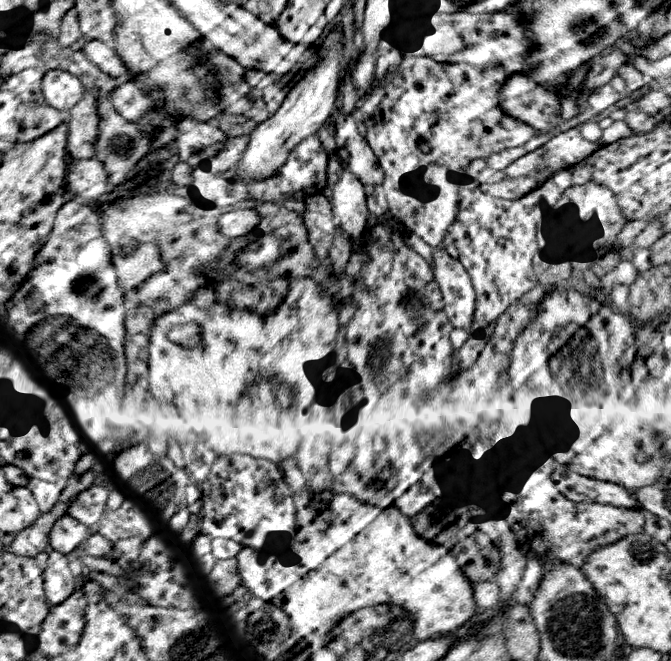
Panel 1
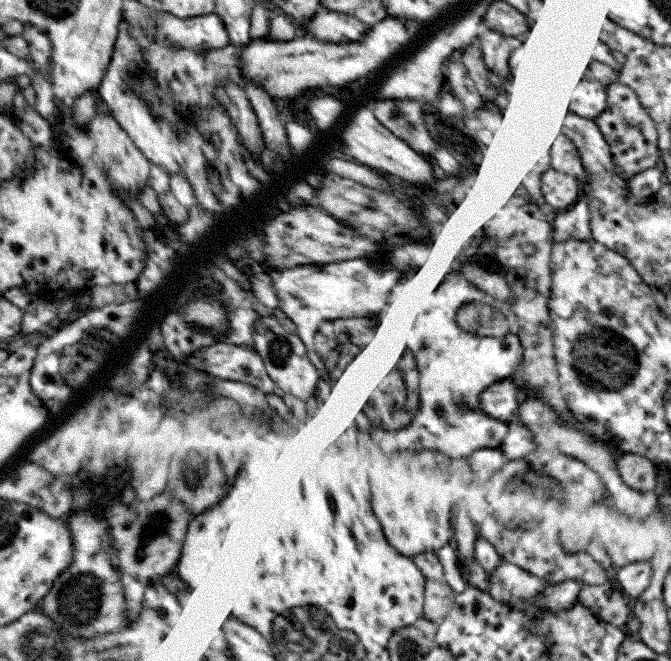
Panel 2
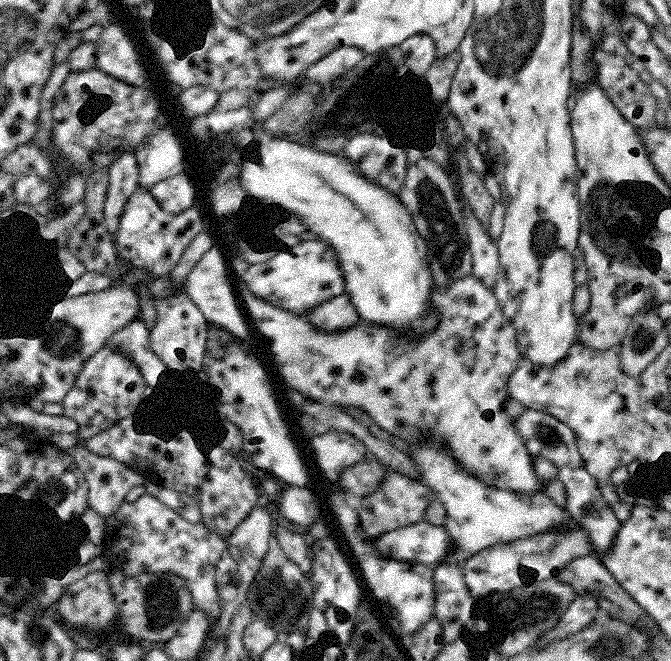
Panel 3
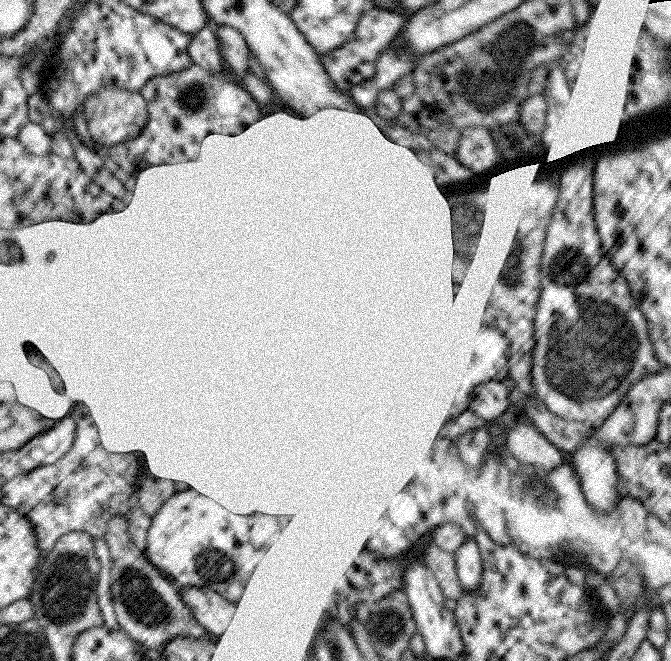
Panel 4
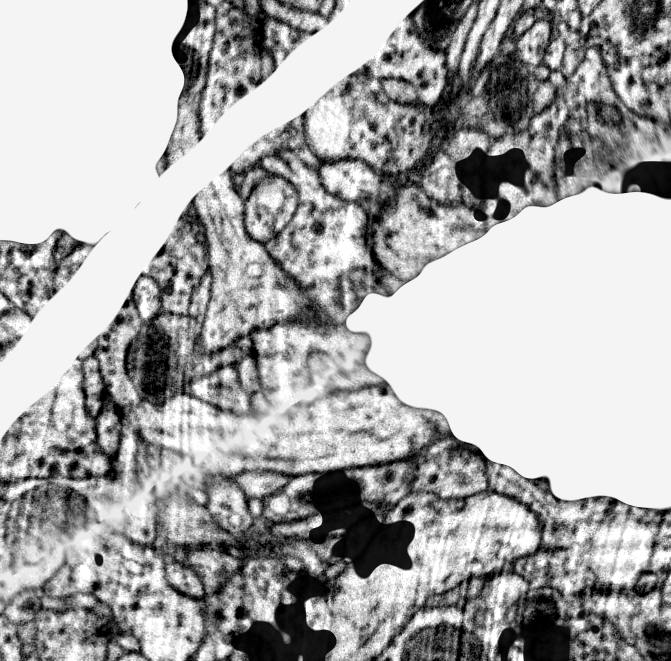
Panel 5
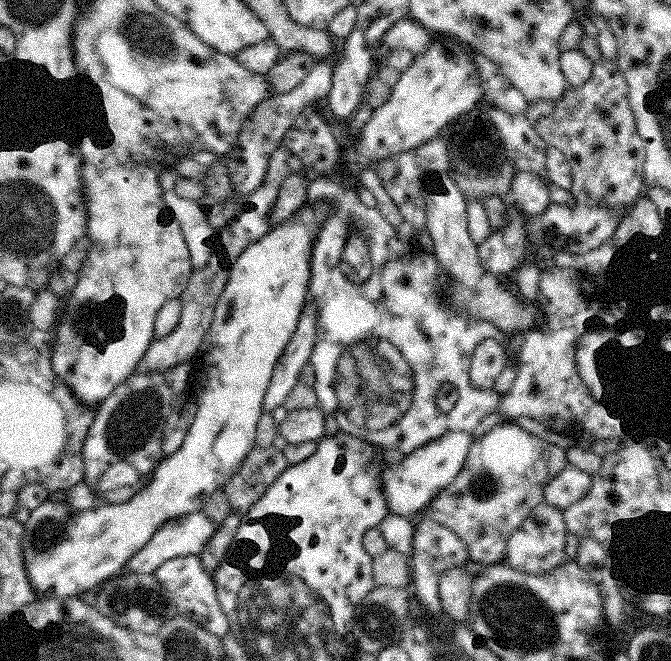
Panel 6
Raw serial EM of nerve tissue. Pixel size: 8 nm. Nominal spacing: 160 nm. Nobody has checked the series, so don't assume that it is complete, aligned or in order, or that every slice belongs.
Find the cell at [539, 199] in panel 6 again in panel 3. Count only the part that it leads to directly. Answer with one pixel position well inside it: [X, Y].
[177, 195]

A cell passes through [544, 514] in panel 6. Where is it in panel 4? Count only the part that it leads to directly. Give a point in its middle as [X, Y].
[633, 422]

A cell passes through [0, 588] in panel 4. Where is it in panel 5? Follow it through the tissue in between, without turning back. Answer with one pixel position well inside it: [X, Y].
[395, 418]

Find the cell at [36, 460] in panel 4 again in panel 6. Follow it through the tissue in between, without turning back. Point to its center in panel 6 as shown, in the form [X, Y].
[122, 474]

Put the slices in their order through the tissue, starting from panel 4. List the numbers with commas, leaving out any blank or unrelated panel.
4, 1, 2, 6, 5, 3

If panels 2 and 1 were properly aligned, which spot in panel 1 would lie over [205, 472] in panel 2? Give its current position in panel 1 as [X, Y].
[445, 520]

